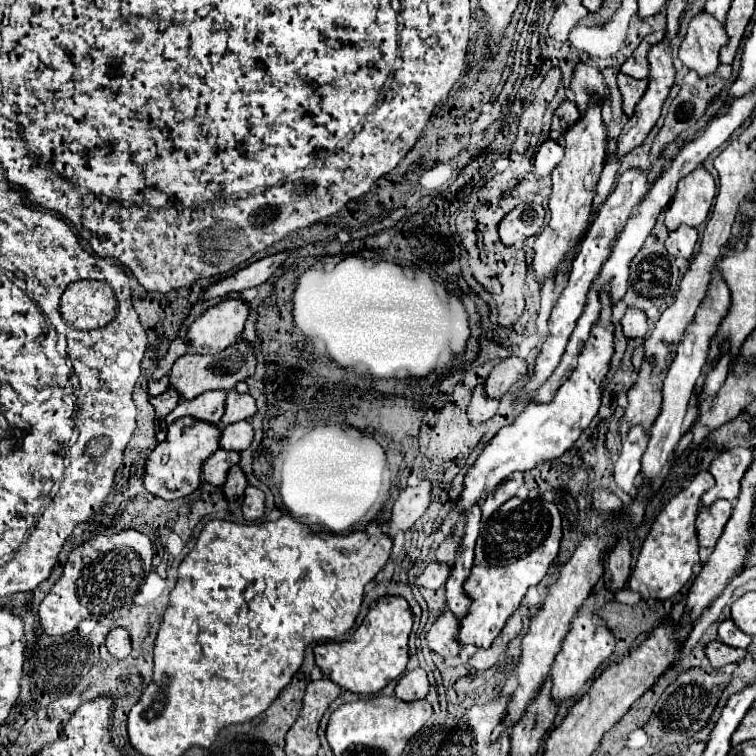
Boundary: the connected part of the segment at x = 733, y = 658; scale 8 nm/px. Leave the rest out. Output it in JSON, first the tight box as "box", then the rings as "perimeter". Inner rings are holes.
{"box":[705,640,745,666],"perimeter":[[[713,640],[705,646],[705,654],[711,662],[711,666],[723,666],[729,662],[741,662],[745,658],[745,650],[741,648],[731,648],[723,644],[721,640]]]}

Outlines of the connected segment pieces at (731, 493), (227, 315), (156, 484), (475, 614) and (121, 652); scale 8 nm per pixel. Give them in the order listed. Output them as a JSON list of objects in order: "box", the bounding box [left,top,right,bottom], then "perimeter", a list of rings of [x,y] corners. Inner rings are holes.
[{"box":[701,448,753,506],"perimeter":[[[729,448],[729,450],[721,452],[709,466],[709,472],[715,478],[715,486],[709,488],[701,496],[703,506],[713,504],[717,498],[725,498],[725,500],[733,502],[739,494],[741,478],[747,472],[751,460],[753,460],[751,450],[747,450],[747,448]]]},{"box":[187,298,249,354],"perimeter":[[[237,298],[221,300],[187,328],[187,342],[195,354],[217,354],[237,340],[247,316],[249,308],[245,302]]]},{"box":[143,420,217,500],"perimeter":[[[177,420],[167,428],[167,438],[157,444],[157,448],[145,460],[143,486],[149,494],[159,496],[163,500],[177,500],[189,496],[201,484],[201,464],[207,460],[217,448],[217,428],[213,424],[201,424],[201,420]]]},{"box":[457,498,561,648],"perimeter":[[[511,498],[507,500],[489,520],[483,522],[477,546],[475,546],[475,560],[469,578],[463,584],[465,594],[471,598],[471,606],[467,614],[459,620],[459,632],[457,632],[457,642],[461,646],[473,644],[477,648],[489,648],[501,628],[505,626],[507,618],[519,608],[521,598],[525,596],[527,588],[531,584],[539,584],[543,576],[547,574],[549,566],[557,558],[559,552],[559,542],[561,542],[561,516],[559,510],[553,502],[543,502],[541,498]]]},{"box":[107,628,131,658],"perimeter":[[[113,628],[107,634],[107,648],[115,658],[127,658],[131,652],[131,638],[125,628]]]}]

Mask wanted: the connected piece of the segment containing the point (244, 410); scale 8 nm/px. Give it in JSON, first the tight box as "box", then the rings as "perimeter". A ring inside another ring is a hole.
{"box":[221,390,257,424],"perimeter":[[[229,390],[225,398],[225,414],[221,418],[223,424],[233,424],[239,420],[247,420],[257,412],[255,400],[249,394],[239,394],[237,390]]]}

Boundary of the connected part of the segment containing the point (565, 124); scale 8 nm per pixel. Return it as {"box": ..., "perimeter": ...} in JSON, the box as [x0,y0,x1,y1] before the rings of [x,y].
{"box":[549,100,579,140],"perimeter":[[[563,100],[559,104],[559,108],[555,110],[555,114],[553,114],[553,122],[551,122],[549,136],[553,136],[553,140],[559,138],[559,134],[563,134],[565,128],[569,128],[569,124],[573,120],[577,120],[577,116],[579,116],[579,110],[577,110],[575,102],[573,100]]]}

